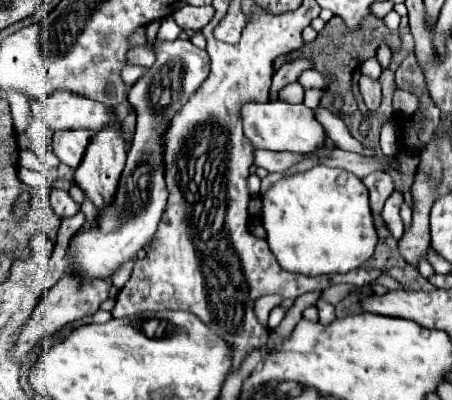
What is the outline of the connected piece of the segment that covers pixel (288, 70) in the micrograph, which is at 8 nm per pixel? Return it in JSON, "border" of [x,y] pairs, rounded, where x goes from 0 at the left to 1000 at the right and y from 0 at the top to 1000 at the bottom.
{"border":[[[662,145],[662,150],[653,150],[653,155],[626,160],[626,165],[617,170],[617,180],[608,180],[608,190],[604,190],[595,250],[613,250],[617,225],[622,225],[626,215],[644,210],[644,205],[657,205],[662,185],[666,185],[670,175],[684,175],[688,165],[692,165],[692,160],[688,160],[688,150],[679,150],[679,145]]]}

